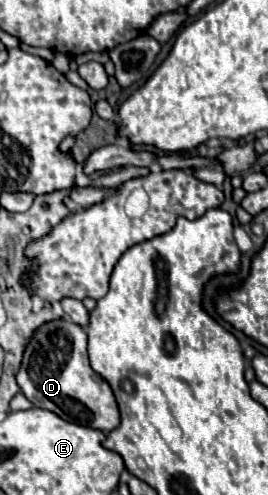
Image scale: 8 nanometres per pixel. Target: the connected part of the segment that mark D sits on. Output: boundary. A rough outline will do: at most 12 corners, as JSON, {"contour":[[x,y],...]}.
{"contour":[[66,318],[32,334],[16,382],[34,406],[102,432],[120,424]]}

